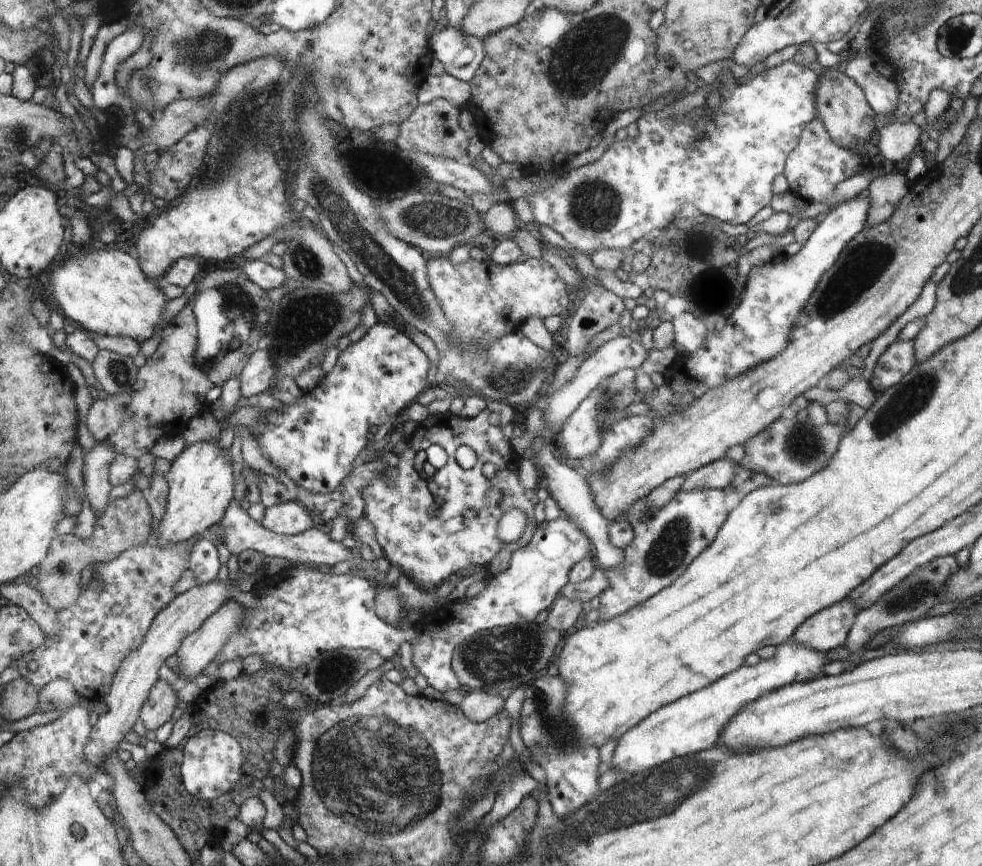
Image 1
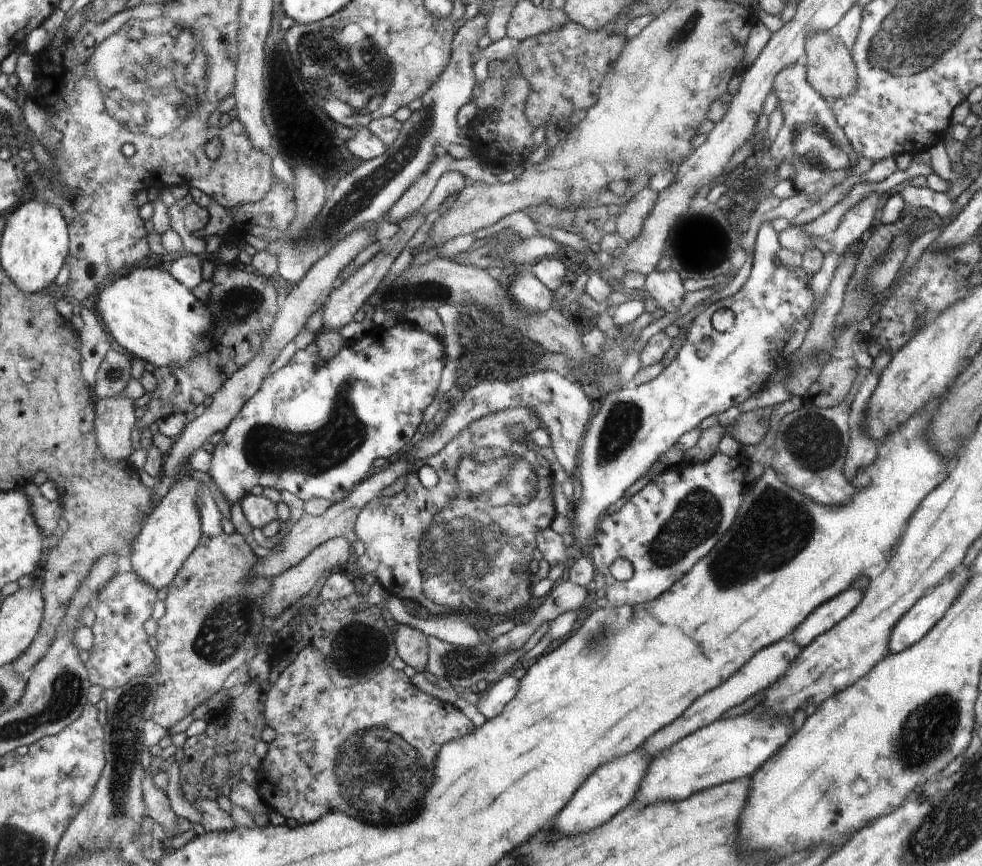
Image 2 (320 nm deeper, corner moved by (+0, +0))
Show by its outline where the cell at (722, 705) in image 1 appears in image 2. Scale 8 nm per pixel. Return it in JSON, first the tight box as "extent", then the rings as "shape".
{"extent":[553,748,651,837],"shape":[[[638,748],[624,757],[618,757],[614,761],[602,765],[580,786],[569,804],[561,810],[553,824],[556,833],[567,837],[576,837],[579,834],[600,829],[602,825],[612,821],[622,809],[634,802],[637,790],[640,789],[641,782],[644,781],[651,758],[645,751]]]}

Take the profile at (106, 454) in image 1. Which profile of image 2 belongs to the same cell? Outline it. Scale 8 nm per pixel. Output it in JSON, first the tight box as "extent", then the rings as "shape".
{"extent":[95,395,138,460],"shape":[[[124,395],[98,401],[95,433],[99,449],[109,459],[128,460],[134,451],[130,441],[130,433],[138,427],[134,412],[134,400]]]}

